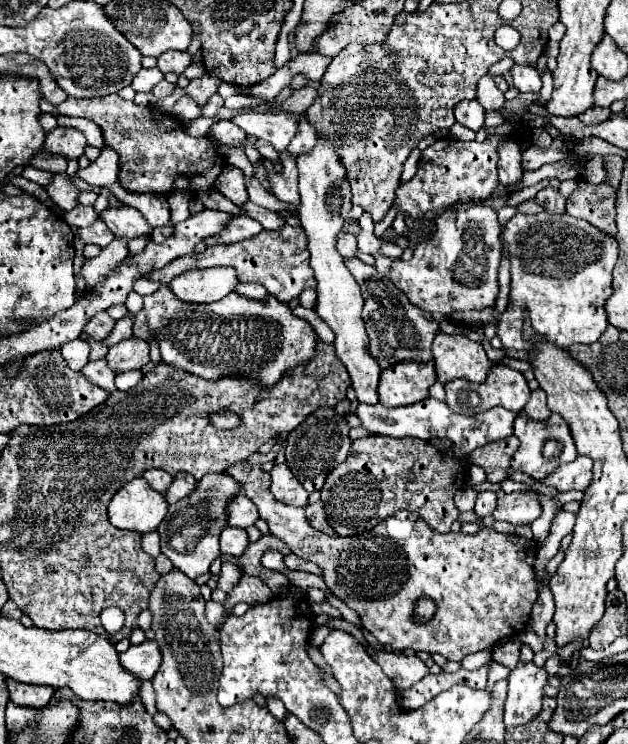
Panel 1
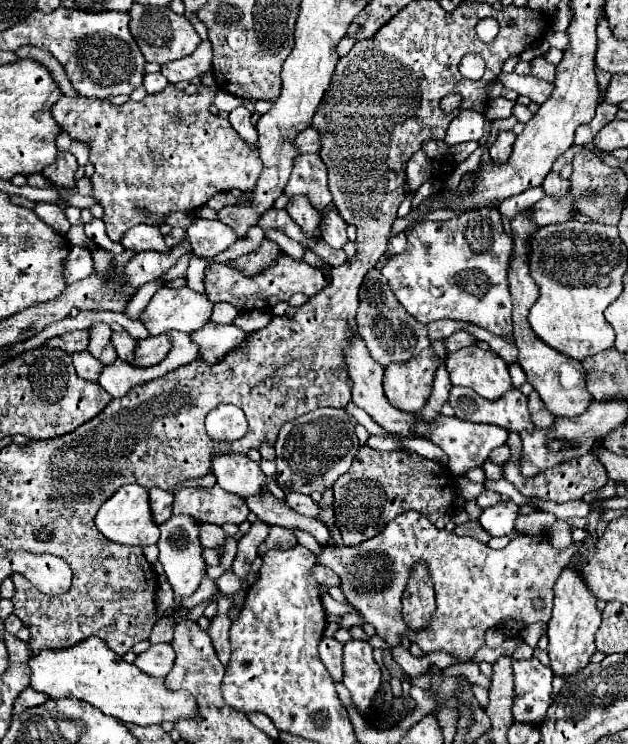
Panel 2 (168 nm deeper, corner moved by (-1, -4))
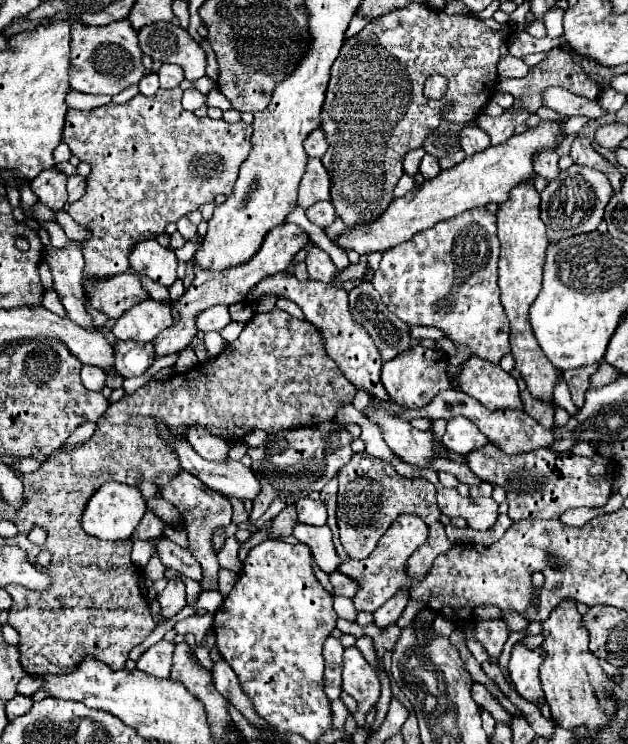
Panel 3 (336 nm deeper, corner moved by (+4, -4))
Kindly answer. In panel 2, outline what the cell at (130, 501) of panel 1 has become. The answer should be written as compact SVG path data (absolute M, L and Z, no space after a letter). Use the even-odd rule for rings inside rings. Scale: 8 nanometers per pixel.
M127 484L123 488L119 488L97 512L95 516L95 524L99 528L99 532L117 542L117 544L139 544L139 546L147 546L147 544L155 544L159 540L159 526L153 520L151 514L151 506L149 506L149 494L143 486L137 484Z

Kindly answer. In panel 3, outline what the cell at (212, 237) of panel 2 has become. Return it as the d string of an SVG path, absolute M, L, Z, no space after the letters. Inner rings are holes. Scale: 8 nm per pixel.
M182 216L182 218L176 222L176 226L178 226L178 232L180 232L186 240L194 240L194 238L196 238L196 224L192 224L186 216Z

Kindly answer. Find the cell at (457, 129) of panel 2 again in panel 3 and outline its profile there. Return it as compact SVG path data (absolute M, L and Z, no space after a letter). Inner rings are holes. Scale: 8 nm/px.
M470 126L470 128L464 128L464 132L460 134L460 146L466 156L474 156L490 146L490 136L480 128Z

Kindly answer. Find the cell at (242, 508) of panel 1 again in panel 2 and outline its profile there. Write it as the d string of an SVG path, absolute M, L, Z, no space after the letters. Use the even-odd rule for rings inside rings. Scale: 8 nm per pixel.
M181 488L175 492L173 514L191 514L201 522L211 522L223 526L227 522L241 524L249 516L249 508L243 498L235 498L235 494L227 494L213 488Z

